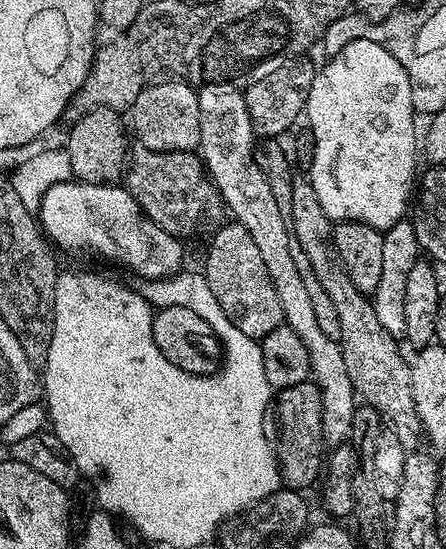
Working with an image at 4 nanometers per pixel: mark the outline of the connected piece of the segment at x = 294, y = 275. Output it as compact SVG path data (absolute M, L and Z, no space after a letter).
M230 82L203 83L201 87L197 89L200 106L200 159L218 190L221 203L230 207L233 219L242 224L244 230L252 234L256 246L260 246L268 278L272 278L272 286L276 286L276 298L280 298L283 321L289 328L296 330L300 342L304 342L308 350L310 375L318 385L322 399L323 441L327 445L338 444L346 435L353 433L353 414L356 409L356 393L352 378L348 378L348 366L344 366L342 345L320 330L308 289L300 278L300 270L296 270L292 250L288 250L291 225L284 214L280 214L276 194L272 194L272 186L258 162L254 127L243 89L234 88L238 86Z

